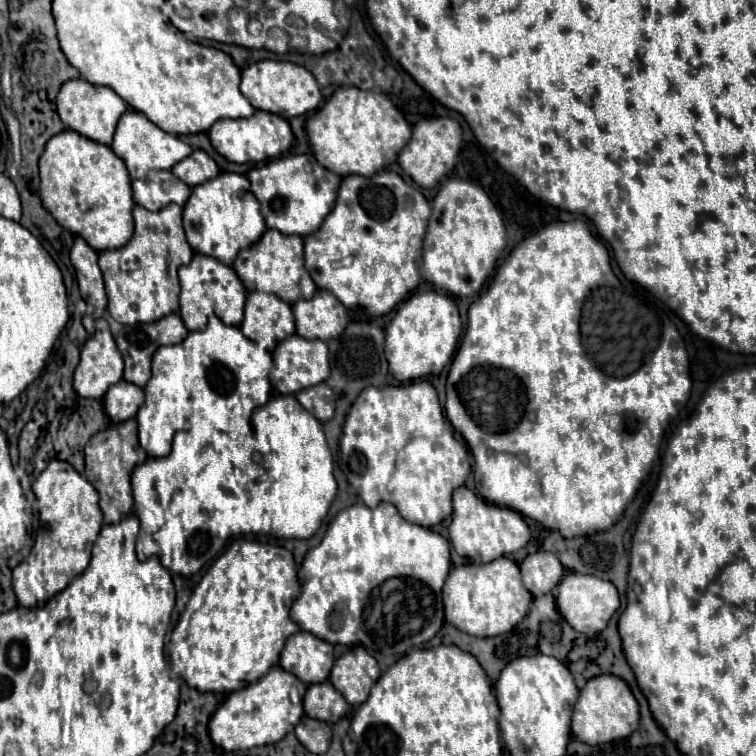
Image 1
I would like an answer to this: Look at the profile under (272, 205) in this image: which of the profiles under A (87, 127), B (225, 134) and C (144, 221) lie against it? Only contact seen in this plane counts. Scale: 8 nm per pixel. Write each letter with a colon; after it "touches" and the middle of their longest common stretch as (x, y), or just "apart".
A: apart
B: touches (272, 158)
C: apart

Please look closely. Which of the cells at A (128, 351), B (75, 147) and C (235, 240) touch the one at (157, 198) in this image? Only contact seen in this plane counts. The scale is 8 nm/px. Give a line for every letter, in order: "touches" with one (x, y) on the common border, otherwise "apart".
A: apart
B: touches (132, 193)
C: touches (187, 198)

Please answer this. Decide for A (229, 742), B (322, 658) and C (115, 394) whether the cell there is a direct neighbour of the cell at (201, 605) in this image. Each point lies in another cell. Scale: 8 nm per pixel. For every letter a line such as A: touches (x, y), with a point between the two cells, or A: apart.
A: touches (255, 682)
B: touches (284, 645)
C: apart

